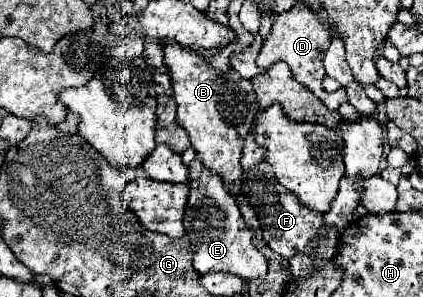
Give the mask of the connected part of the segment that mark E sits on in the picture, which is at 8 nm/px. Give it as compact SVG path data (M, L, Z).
M202 171L198 179L190 181L190 195L184 211L186 235L194 247L194 269L204 275L208 271L226 271L242 279L264 277L268 273L266 257L252 245L254 233L246 227L236 199L226 191L220 175Z

